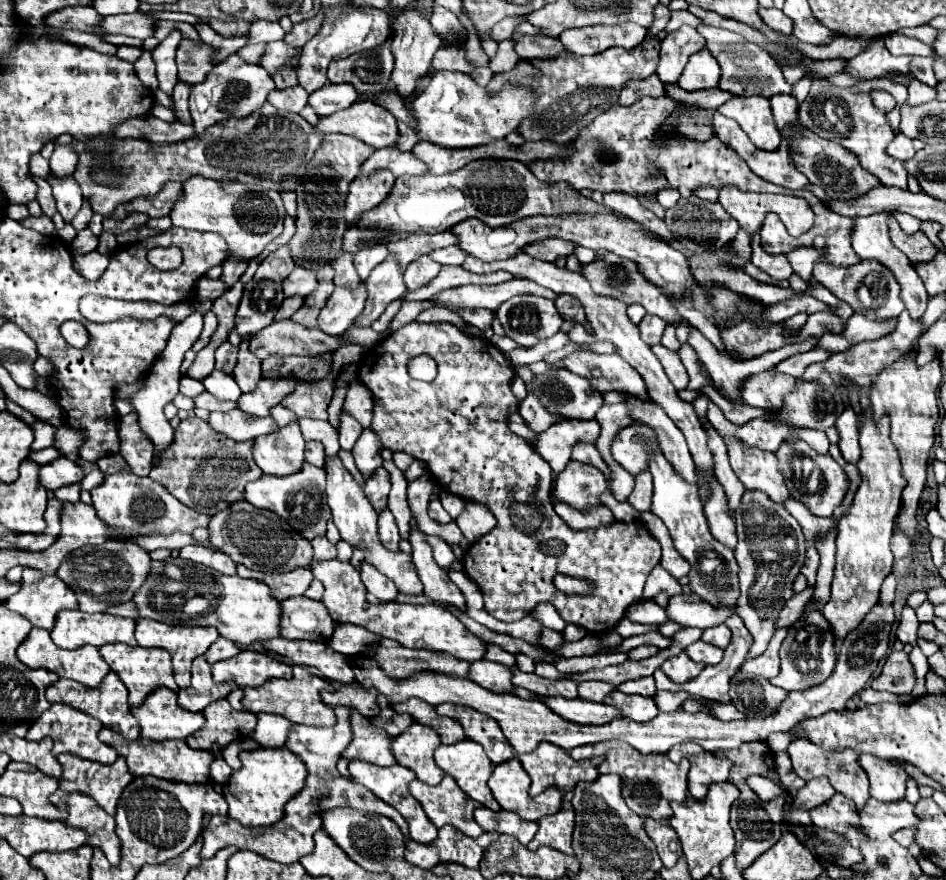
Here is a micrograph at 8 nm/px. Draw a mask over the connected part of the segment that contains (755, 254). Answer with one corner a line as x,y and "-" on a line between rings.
757,230
753,236
752,247
752,263
756,263
758,269
762,269
764,273
768,273
774,279
788,279
792,275
792,267
786,255
772,255
766,253
760,245
760,230

